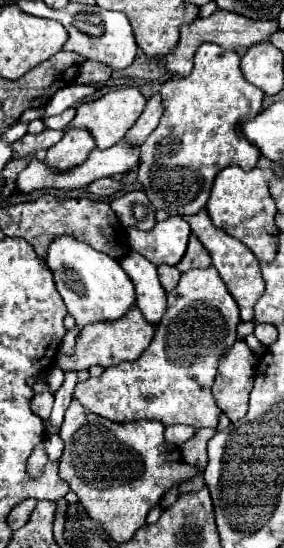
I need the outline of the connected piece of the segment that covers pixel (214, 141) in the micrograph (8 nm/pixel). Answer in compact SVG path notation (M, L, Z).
M206 42L194 54L190 76L164 82L160 96L164 114L158 128L142 144L138 180L156 210L166 210L168 216L192 216L206 206L214 176L222 168L236 164L250 170L256 166L260 152L244 138L240 128L262 110L264 92L244 78L236 50Z

